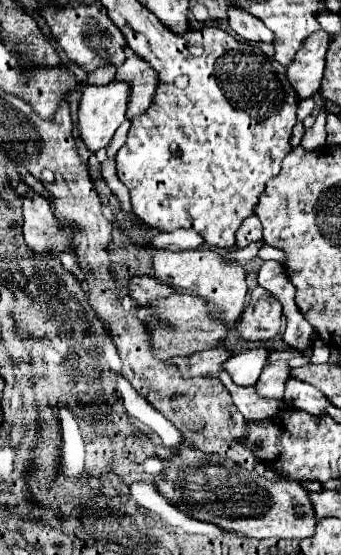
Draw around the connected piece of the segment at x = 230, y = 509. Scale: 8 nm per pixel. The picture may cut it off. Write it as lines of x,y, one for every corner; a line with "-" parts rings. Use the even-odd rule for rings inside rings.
188,443
182,445
182,449
178,451
178,455
172,461
164,461
164,473
176,485
176,499
172,503
176,505
176,501
180,501
176,505
180,511
184,511
188,517
214,523
228,531
236,531
238,535
246,535
252,539
266,539
266,537
304,539
304,537
314,535
314,531
320,523
320,519
314,513
314,505
312,505
306,489
300,483
286,481
286,479
268,481
264,477
258,477
256,471
246,471
230,459
220,459
216,455
202,453
194,447
190,447
-
298,507
302,509
302,513
296,513

